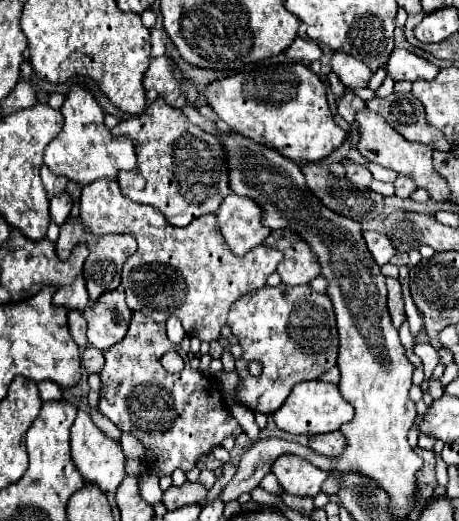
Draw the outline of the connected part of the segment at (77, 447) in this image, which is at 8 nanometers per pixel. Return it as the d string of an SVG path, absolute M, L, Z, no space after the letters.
M85 411L77 413L77 419L71 427L71 461L81 473L81 477L87 483L97 485L103 493L115 493L115 489L125 477L125 455L121 445L105 437Z

